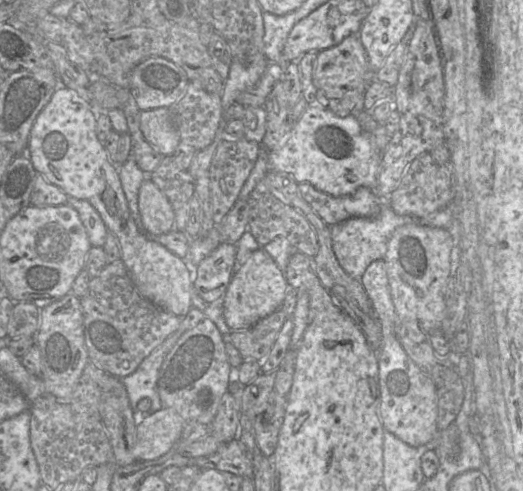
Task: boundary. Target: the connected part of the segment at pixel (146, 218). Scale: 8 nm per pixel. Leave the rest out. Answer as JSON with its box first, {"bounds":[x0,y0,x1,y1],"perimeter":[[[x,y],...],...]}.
{"bounds":[138,178,175,235],"perimeter":[[[145,178],[140,185],[138,209],[142,230],[146,234],[161,235],[173,229],[175,218],[173,207],[150,178]]]}

